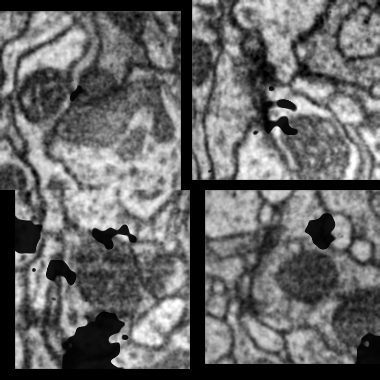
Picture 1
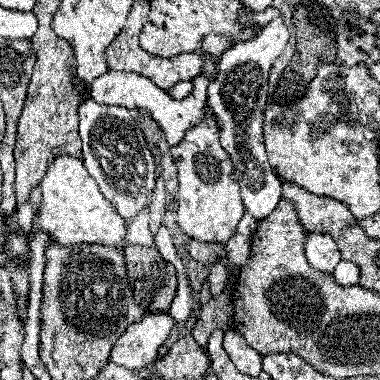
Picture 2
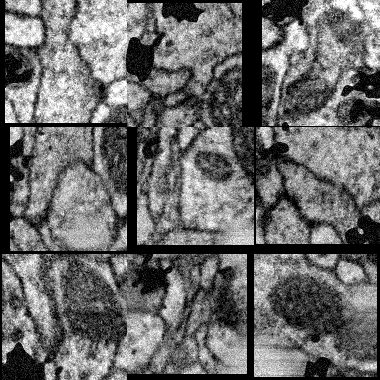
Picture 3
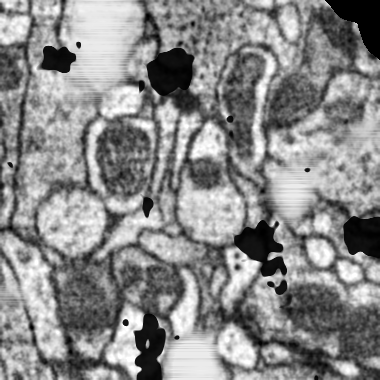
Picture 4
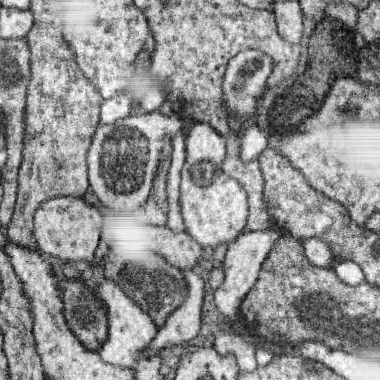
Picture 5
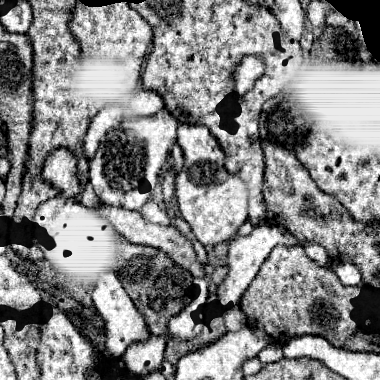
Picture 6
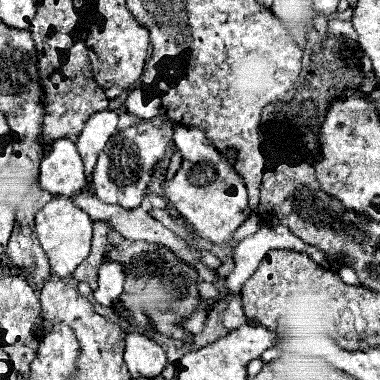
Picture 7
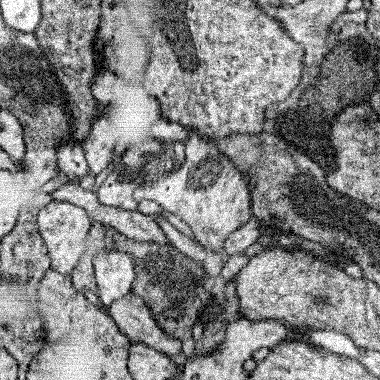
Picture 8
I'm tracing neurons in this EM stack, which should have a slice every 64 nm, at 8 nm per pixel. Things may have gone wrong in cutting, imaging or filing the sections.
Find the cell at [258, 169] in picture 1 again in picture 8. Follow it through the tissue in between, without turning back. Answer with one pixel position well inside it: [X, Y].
[63, 226]

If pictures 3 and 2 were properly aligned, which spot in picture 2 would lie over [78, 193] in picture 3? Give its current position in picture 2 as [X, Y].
[69, 194]

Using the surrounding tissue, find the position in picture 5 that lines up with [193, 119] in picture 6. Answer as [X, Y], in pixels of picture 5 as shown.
[193, 119]

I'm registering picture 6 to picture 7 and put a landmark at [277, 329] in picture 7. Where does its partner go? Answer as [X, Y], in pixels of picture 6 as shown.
[277, 329]

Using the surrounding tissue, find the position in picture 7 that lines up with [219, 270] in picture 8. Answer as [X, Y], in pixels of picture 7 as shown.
[224, 265]

